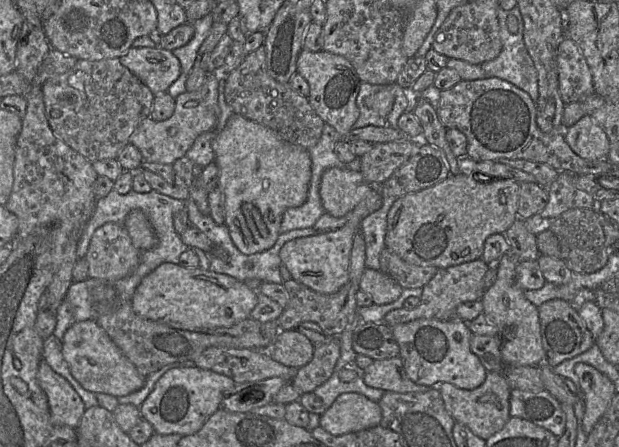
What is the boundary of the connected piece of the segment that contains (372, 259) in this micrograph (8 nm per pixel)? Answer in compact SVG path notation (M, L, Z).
M392 196L383 197L382 206L361 221L360 232L366 244L366 268L380 270L380 255L386 247L387 216L396 199Z

